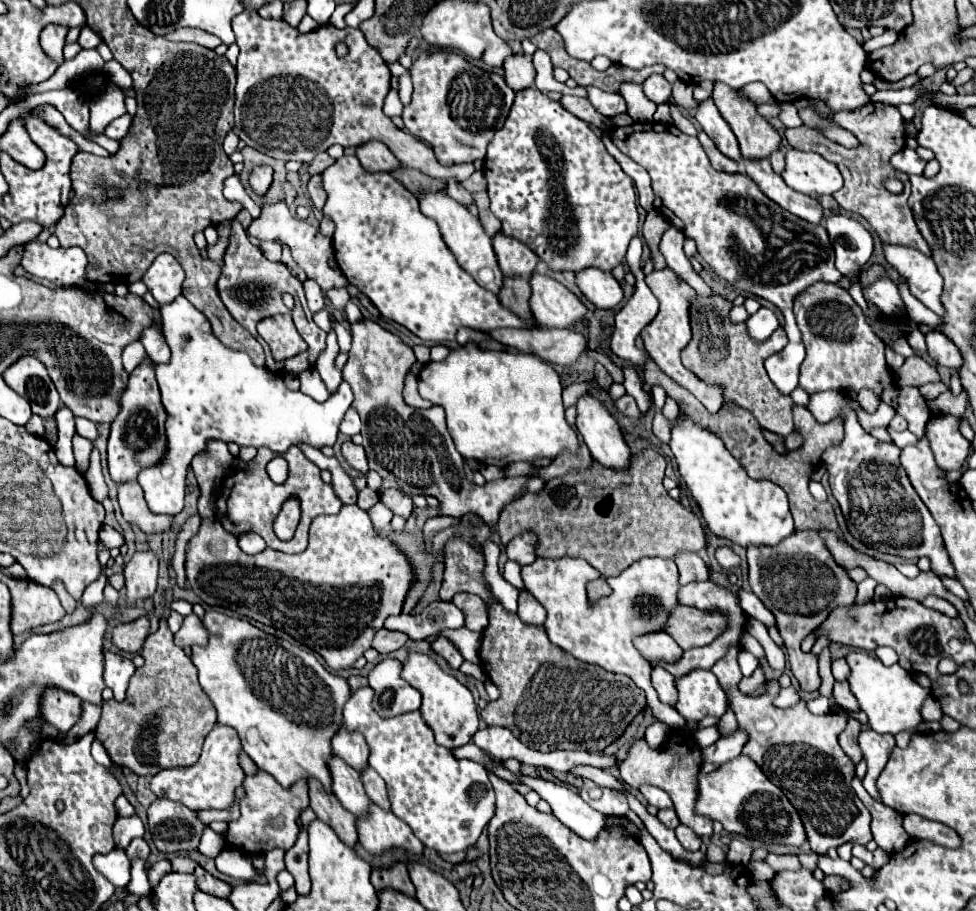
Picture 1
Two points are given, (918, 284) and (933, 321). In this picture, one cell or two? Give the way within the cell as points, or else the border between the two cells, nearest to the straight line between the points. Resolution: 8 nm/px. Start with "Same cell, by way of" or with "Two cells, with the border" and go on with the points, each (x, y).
Two cells, with the border (899, 275), (905, 278), (905, 282), (909, 286), (909, 292), (917, 300), (921, 301), (935, 314), (940, 315)

